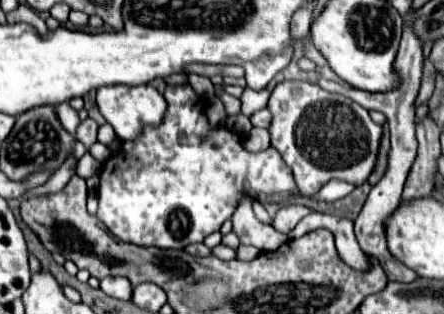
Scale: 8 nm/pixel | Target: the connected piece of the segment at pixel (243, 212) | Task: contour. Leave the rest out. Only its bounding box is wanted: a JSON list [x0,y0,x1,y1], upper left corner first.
[232,198,288,252]

